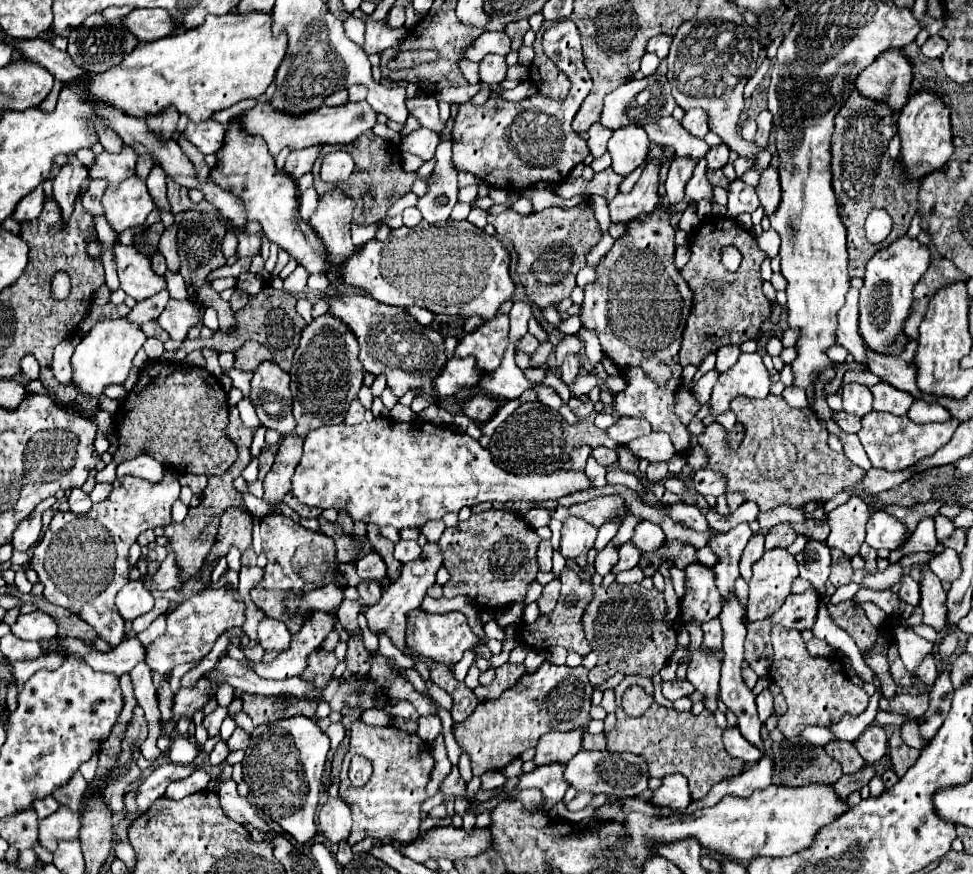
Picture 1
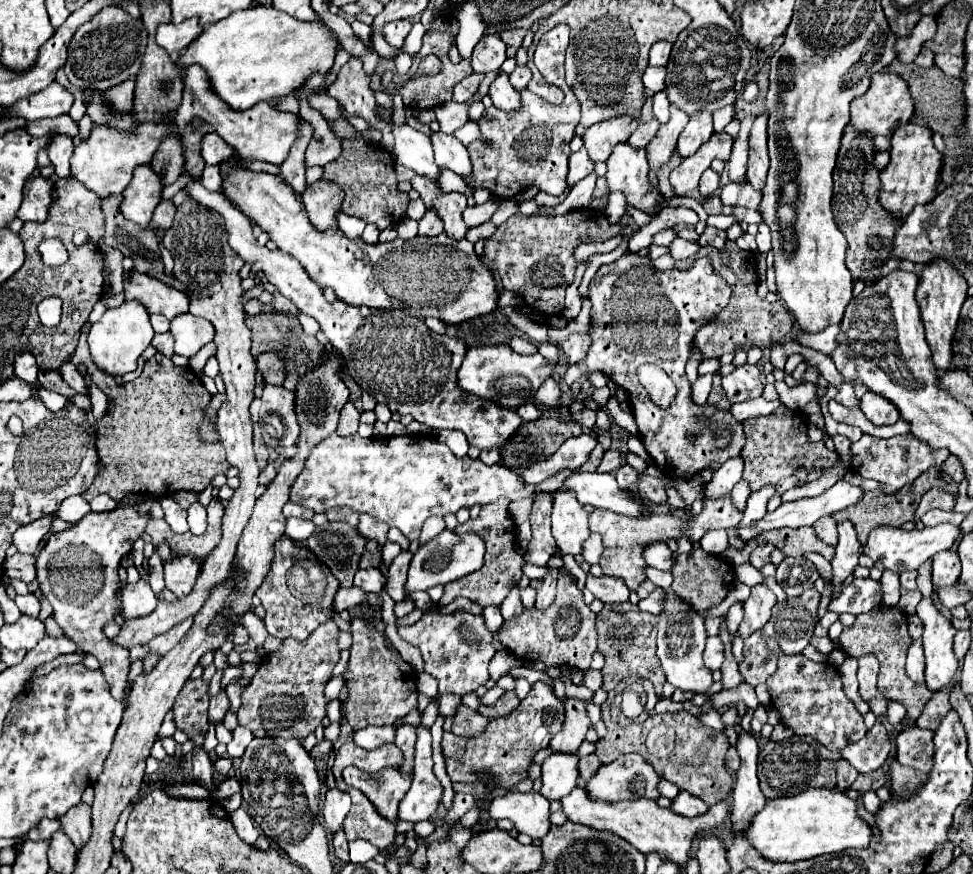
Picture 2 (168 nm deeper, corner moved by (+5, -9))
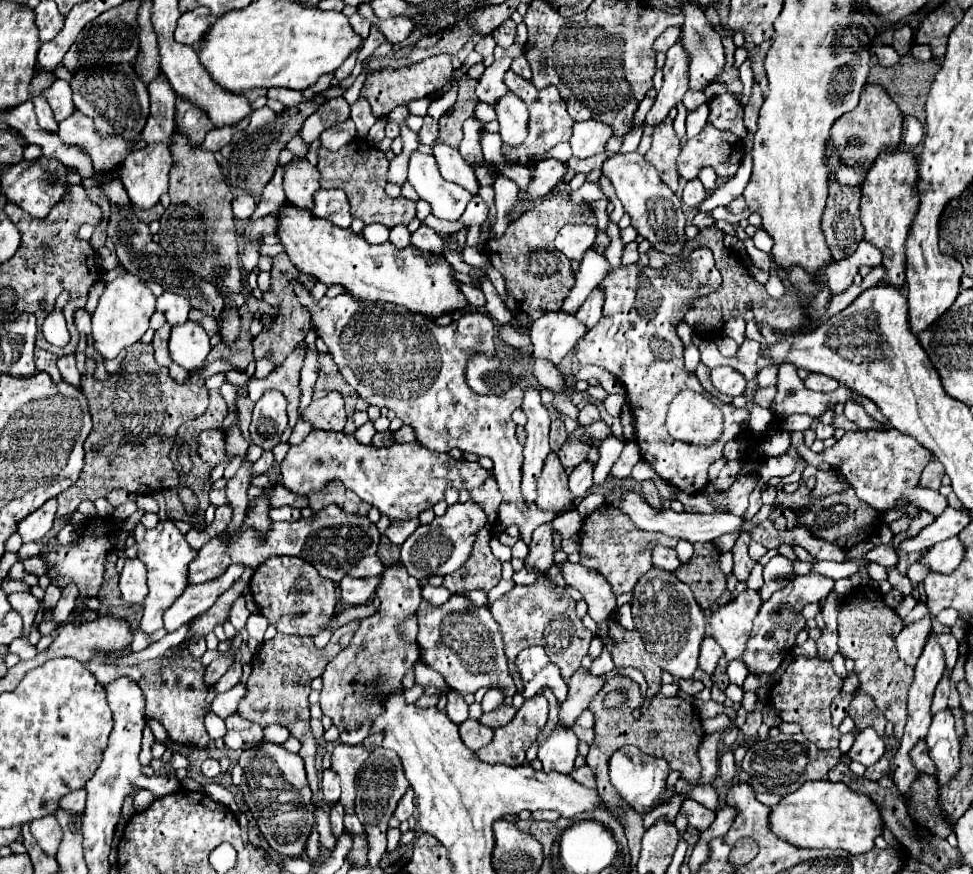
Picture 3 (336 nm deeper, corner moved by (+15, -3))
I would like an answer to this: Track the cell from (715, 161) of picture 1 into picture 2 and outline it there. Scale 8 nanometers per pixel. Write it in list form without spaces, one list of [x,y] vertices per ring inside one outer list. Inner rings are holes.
[[[706,169],[704,175],[702,175],[702,179],[700,179],[700,187],[698,187],[700,195],[702,197],[710,197],[710,195],[716,193],[718,187],[720,187],[720,175],[714,173],[712,169]]]

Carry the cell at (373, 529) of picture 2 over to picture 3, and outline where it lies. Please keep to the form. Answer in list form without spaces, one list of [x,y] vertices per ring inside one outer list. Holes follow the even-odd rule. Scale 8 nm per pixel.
[[[346,493],[346,503],[344,503],[344,513],[352,513],[352,515],[368,515],[368,511],[370,511],[370,505],[368,503],[364,503],[364,501],[360,501],[354,493]]]

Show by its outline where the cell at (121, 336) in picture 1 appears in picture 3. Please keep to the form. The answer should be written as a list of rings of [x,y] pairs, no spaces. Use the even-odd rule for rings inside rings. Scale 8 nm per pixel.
[[[126,273],[118,279],[114,279],[112,283],[108,283],[106,291],[102,293],[102,297],[98,301],[96,311],[92,313],[94,349],[104,359],[116,359],[122,349],[140,341],[140,337],[146,333],[150,315],[154,313],[154,305],[156,305],[156,297],[136,275]]]

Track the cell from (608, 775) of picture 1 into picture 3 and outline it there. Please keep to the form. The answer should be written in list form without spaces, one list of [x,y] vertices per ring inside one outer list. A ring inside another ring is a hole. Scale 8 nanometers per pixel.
[[[628,745],[628,747],[618,749],[610,757],[608,769],[610,769],[610,783],[614,785],[614,789],[638,813],[648,813],[652,807],[656,807],[660,803],[662,793],[666,789],[666,777],[668,777],[668,763],[664,759],[646,755],[638,747]]]

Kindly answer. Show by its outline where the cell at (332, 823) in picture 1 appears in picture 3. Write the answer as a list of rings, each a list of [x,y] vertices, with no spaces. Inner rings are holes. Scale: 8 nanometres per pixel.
[[[326,769],[322,773],[320,789],[322,789],[322,795],[324,795],[324,803],[328,807],[334,807],[334,803],[338,803],[338,799],[340,799],[340,779],[336,777],[336,773]]]

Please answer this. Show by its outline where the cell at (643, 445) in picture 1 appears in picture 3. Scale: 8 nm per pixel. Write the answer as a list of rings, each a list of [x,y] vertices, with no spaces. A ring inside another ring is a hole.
[[[582,461],[570,475],[570,489],[576,499],[584,497],[586,491],[592,487],[592,473],[594,473],[594,463],[592,461]]]

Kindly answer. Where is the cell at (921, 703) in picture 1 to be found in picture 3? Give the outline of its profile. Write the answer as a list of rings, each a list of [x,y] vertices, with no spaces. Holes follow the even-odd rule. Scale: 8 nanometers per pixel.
[[[944,675],[934,691],[934,699],[932,699],[932,707],[930,707],[930,713],[938,713],[942,709],[948,707],[948,687],[950,687],[950,679]]]

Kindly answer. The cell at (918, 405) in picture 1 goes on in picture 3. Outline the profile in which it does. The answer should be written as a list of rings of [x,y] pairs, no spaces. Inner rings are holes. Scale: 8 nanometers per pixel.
[[[848,401],[848,403],[844,405],[844,415],[846,415],[852,423],[856,423],[858,429],[876,429],[876,427],[884,427],[884,425],[876,423],[872,417],[868,417],[868,415],[864,413],[864,409],[862,409],[860,405],[852,403],[852,401]]]

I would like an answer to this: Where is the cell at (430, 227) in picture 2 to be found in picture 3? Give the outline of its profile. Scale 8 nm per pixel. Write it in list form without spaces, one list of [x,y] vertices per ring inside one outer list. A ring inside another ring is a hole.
[[[422,225],[422,227],[418,227],[412,233],[412,245],[416,249],[420,249],[420,251],[436,251],[436,253],[442,253],[442,239],[428,225]]]

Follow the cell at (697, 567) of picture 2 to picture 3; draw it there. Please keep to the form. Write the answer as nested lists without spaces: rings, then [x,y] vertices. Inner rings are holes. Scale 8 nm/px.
[[[694,543],[694,555],[690,563],[682,563],[674,575],[686,583],[698,605],[710,609],[710,605],[726,591],[726,575],[718,567],[720,551],[714,543]]]

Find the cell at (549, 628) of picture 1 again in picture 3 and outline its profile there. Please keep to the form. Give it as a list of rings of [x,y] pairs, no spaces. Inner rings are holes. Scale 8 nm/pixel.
[[[540,577],[532,585],[514,585],[506,595],[492,603],[490,613],[500,625],[504,653],[510,661],[510,675],[518,691],[523,691],[523,683],[512,661],[526,647],[542,645],[548,657],[560,667],[564,681],[568,681],[568,677],[580,667],[580,661],[586,655],[588,645],[592,641],[592,633],[582,625],[582,619],[576,615],[574,605],[576,601],[568,597],[566,589],[554,585],[546,577]]]

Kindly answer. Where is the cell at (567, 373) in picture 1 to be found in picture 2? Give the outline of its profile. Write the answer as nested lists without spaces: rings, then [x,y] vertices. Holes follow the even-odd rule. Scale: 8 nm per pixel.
[[[590,331],[584,333],[570,333],[568,339],[560,343],[560,349],[568,357],[570,365],[576,365],[580,359],[586,357],[586,351],[590,347]]]

